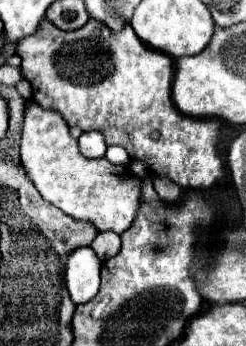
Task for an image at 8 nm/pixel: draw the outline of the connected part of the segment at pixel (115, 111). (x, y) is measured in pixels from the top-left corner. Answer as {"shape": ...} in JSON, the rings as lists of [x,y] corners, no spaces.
{"shape":[[[90,18],[82,28],[64,32],[50,20],[44,20],[38,32],[18,42],[18,56],[22,58],[22,72],[32,86],[34,100],[44,108],[62,112],[68,126],[76,126],[82,132],[102,132],[108,146],[122,146],[132,160],[144,162],[150,174],[164,174],[182,188],[208,190],[224,180],[224,162],[218,152],[222,122],[192,118],[178,112],[172,104],[174,60],[158,50],[150,50],[142,40],[138,40],[130,24],[124,24],[116,34],[104,22]]]}

